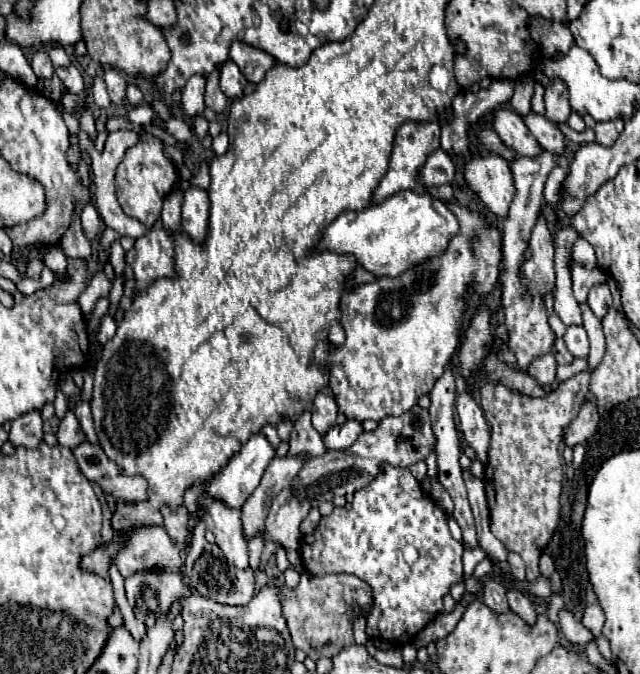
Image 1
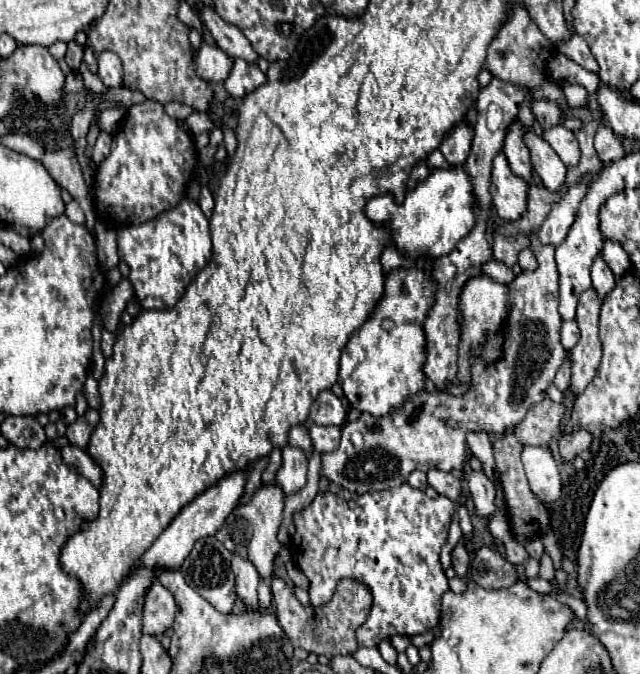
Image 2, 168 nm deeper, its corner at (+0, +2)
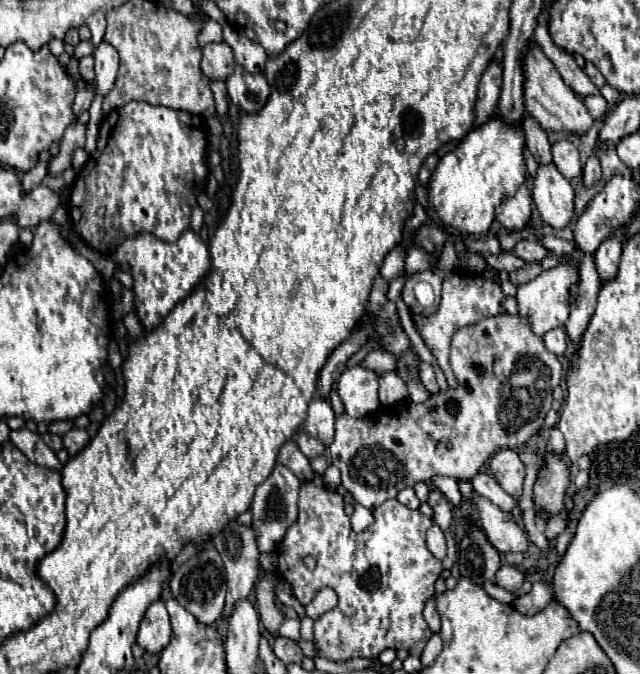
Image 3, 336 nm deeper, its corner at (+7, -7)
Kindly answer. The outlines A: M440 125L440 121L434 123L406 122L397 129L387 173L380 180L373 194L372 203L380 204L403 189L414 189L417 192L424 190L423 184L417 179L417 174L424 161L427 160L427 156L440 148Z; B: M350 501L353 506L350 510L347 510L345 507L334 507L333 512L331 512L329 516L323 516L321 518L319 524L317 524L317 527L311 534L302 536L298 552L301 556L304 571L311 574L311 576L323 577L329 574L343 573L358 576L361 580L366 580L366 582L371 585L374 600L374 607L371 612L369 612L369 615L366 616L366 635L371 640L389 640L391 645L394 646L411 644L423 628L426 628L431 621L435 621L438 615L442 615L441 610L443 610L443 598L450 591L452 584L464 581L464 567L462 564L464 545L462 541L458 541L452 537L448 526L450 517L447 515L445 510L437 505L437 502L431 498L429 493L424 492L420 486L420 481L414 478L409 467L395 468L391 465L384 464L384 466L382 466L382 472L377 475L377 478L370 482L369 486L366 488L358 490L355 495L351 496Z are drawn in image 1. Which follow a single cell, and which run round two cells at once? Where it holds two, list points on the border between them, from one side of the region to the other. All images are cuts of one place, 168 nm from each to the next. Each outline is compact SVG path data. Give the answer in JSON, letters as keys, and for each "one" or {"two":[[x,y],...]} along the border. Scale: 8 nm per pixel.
{"A":"one","B":"one"}

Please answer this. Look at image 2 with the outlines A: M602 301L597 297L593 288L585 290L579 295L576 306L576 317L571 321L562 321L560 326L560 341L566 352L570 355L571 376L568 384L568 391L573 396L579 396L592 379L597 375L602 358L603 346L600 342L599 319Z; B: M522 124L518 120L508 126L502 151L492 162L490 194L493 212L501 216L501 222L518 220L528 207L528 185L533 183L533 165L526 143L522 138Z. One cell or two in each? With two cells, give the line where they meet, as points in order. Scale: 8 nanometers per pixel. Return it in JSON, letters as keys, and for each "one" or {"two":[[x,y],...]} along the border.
{"A":{"two":[[574,318],[579,330],[579,339],[569,352]]},"B":{"two":[[501,151],[504,153],[509,168],[528,184]]}}

